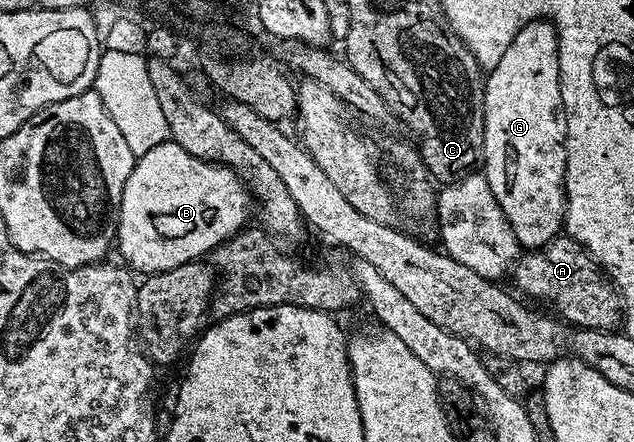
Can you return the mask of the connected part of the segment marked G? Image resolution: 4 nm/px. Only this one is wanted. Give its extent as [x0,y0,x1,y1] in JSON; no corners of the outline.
[484,19,566,248]

